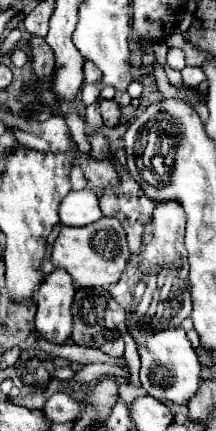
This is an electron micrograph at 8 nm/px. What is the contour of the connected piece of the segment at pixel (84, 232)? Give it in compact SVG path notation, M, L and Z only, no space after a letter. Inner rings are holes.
M101 218L81 228L61 226L61 232L53 244L53 254L51 254L53 266L67 270L73 276L75 284L81 288L117 284L129 258L131 258L131 250L127 244L127 236L117 218Z

